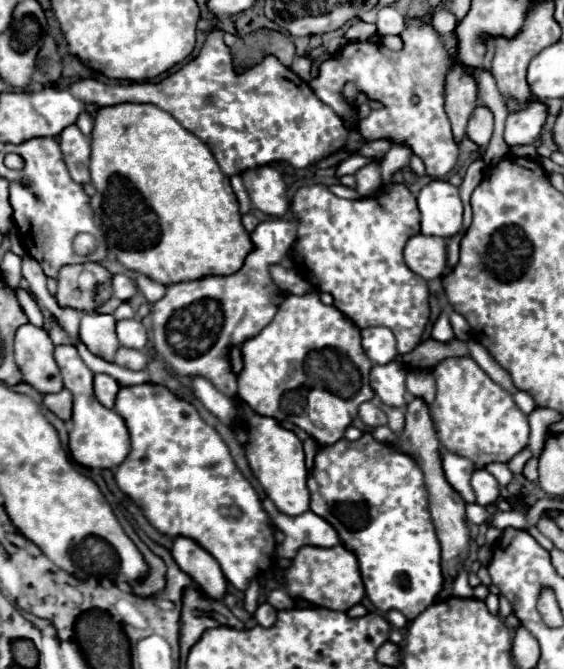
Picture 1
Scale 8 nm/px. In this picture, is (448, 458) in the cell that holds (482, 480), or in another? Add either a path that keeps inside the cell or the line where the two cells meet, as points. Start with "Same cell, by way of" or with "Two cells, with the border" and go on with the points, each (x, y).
Two cells, with the border (476, 470), (472, 474), (472, 479), (470, 480), (471, 487), (473, 488), (474, 494), (476, 495), (476, 502)

